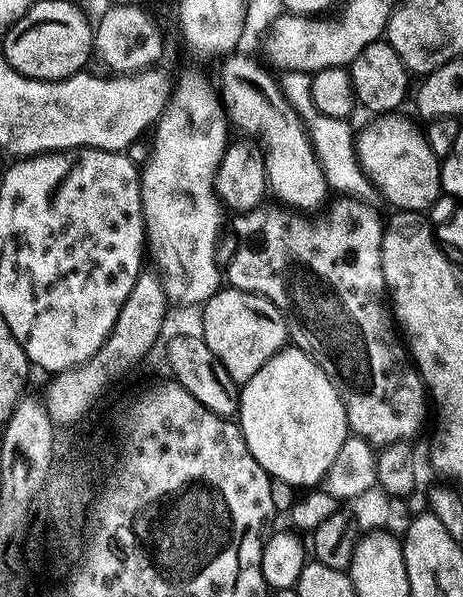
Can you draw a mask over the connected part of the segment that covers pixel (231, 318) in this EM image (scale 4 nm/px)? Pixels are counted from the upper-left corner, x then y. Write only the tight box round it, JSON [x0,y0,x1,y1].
[199,287,287,383]

